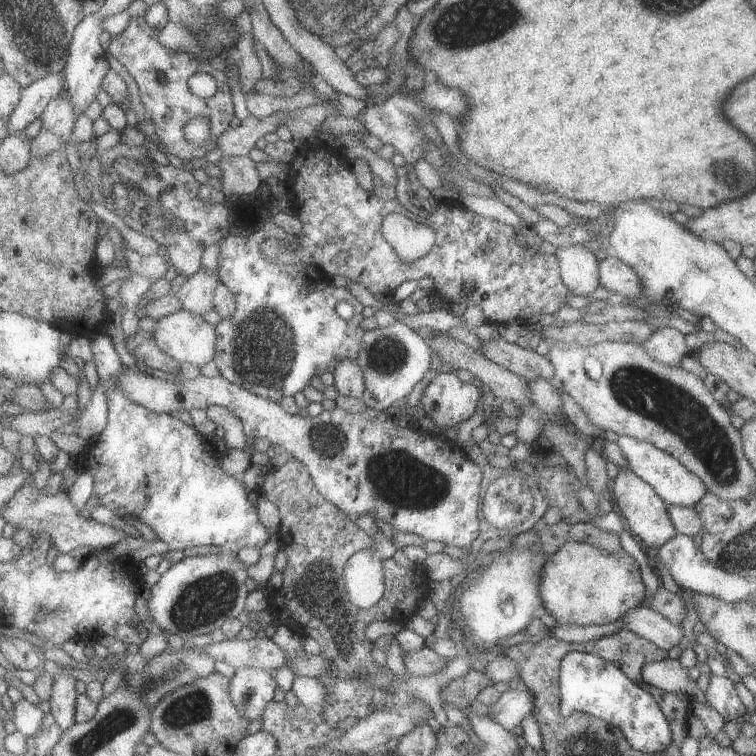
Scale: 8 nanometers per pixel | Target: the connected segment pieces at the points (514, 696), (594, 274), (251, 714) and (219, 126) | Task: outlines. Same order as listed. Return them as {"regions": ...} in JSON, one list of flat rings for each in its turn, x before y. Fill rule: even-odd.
{"regions":[[[519,678,513,689,507,689,488,708,485,716,502,726,509,732,514,726,520,724,524,716,531,714,532,694]],[[581,244,556,247,557,268,560,272,561,282,568,288,568,292,579,297,591,296,597,287,598,281,598,260,588,248,583,248]],[[247,667,238,669,231,678,231,694,245,718,262,720,269,702,275,698,278,682,270,671]],[[144,15,131,16,131,22,123,32,109,37,107,49,112,57,122,64,136,84,140,102,145,106,153,122,154,135,163,151,169,159,187,166,191,158,203,158,207,152,218,148,219,136,231,128,231,122,236,116,234,103,236,99,233,96,231,98,227,72,220,71,209,61,203,61,184,51,176,51,164,45,159,38,161,31,153,28],[199,72,208,72,218,80,219,92,214,97,199,98,190,89,190,78],[197,117,206,119,210,125,210,135,202,145,192,143,184,131,185,125]]]}

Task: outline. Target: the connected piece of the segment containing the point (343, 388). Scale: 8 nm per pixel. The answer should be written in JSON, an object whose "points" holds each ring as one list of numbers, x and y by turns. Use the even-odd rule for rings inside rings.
{"points":[[343,359,333,372,336,390,343,396,360,398,364,396,366,378,364,370,353,359]]}

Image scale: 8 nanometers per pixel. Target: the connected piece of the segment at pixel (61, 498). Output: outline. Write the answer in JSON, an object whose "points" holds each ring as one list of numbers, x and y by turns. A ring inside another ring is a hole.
{"points":[[25,483,17,494,7,503,4,510,6,521,21,529,27,529,31,534,47,533,51,535,53,551,57,553,68,553,75,550,77,546,89,546,94,552,103,549,113,549,117,543,128,537,123,530,115,529,113,526,102,524,89,517,85,518,69,496,63,492,48,495,33,483]]}

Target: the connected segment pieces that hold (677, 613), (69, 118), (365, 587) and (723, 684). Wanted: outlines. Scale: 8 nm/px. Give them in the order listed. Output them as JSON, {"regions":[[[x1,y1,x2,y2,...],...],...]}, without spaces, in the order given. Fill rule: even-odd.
{"regions":[[[661,582,653,593,647,591,642,600,643,606,658,612,663,618,667,618,671,624,681,626,681,620,685,618,686,608,678,594,667,591]],[[67,92,49,103,48,108,41,118,42,129,47,129,57,134,58,137,67,139,75,128,79,116,73,108,70,96]],[[379,529,371,538,373,546,351,556,343,574,350,599,362,609,373,608,383,598,387,590,384,562,396,551]],[[710,675,704,691,705,702,726,722,735,721,746,712,735,692,735,678,731,675]]]}

